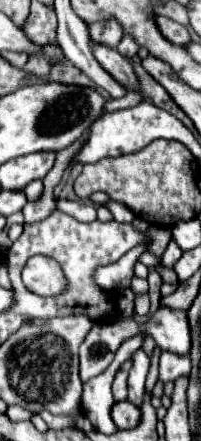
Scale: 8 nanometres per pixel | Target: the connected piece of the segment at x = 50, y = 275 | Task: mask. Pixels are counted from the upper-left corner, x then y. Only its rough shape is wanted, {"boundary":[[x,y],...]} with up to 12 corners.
{"boundary":[[32,256],[21,276],[40,296],[58,296],[68,286],[60,264]]}

